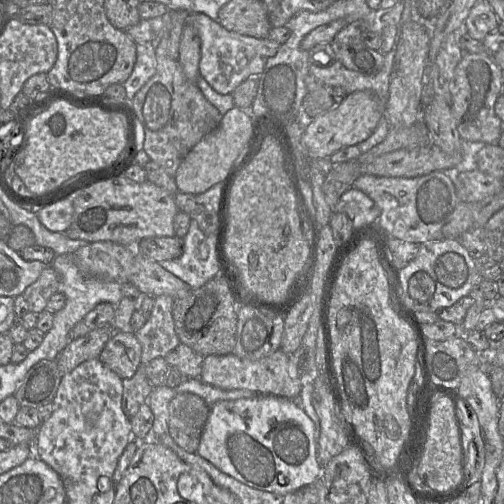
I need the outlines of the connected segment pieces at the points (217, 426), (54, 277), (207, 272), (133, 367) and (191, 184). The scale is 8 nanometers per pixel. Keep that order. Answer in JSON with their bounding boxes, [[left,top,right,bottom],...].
[[196,394,322,497],[23,265,59,314],[161,219,218,289],[99,332,142,379],[174,107,256,195]]

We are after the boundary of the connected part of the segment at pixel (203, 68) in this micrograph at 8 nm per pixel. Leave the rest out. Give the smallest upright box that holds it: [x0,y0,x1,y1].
[185,13,281,94]

